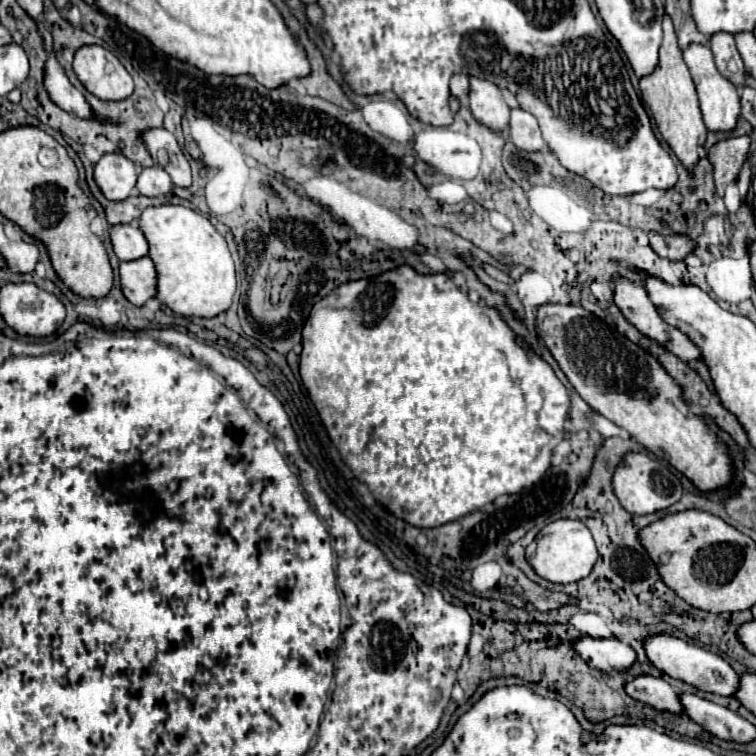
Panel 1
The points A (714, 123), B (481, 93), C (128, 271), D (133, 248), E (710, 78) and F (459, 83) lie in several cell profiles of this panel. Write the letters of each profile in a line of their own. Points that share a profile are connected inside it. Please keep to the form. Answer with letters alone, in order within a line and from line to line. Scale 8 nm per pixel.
A E
B
C
D
F

